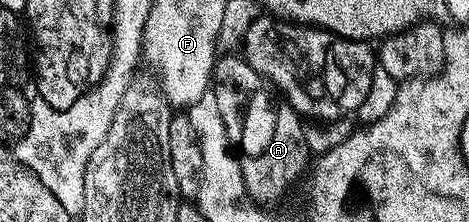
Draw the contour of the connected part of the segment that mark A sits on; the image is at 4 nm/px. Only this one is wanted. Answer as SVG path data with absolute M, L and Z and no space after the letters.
M227 52L224 58L216 57L209 92L217 100L221 124L225 124L227 141L238 157L249 196L260 204L271 204L267 202L277 201L308 169L304 123L286 98L247 63L246 57L236 54Z

